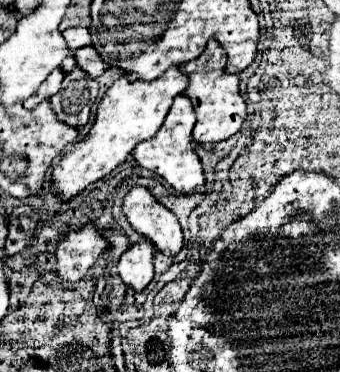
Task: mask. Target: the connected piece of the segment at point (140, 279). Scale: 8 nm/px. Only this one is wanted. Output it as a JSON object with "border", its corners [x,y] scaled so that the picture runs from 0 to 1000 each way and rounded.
{"border":[[[412,648],[382,659],[347,702],[353,750],[394,782],[418,782],[453,745],[447,696],[453,696],[453,669],[441,648]]]}

